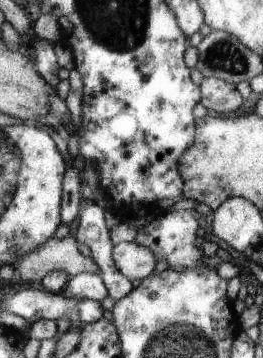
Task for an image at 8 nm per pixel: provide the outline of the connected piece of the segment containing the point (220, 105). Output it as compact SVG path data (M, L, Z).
M204 77L201 81L201 105L208 111L216 113L231 113L237 111L244 98L239 94L236 86L225 80Z

